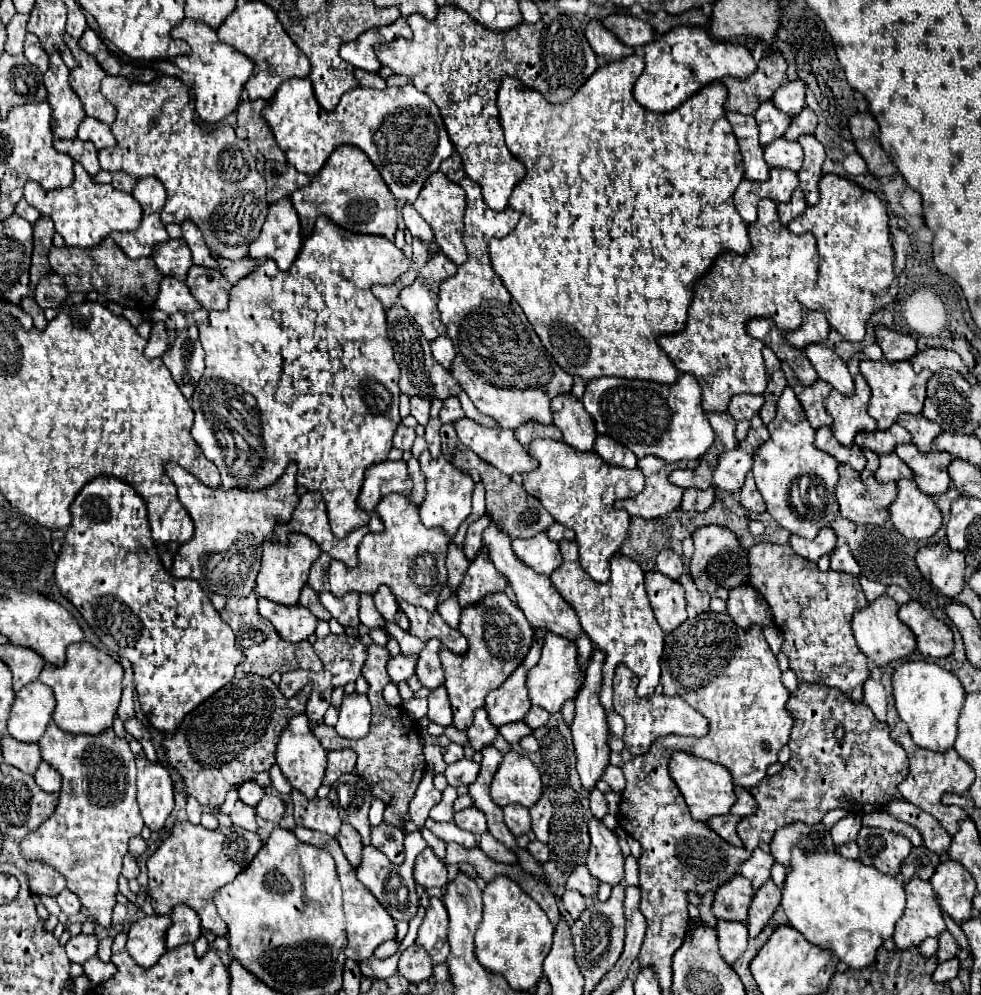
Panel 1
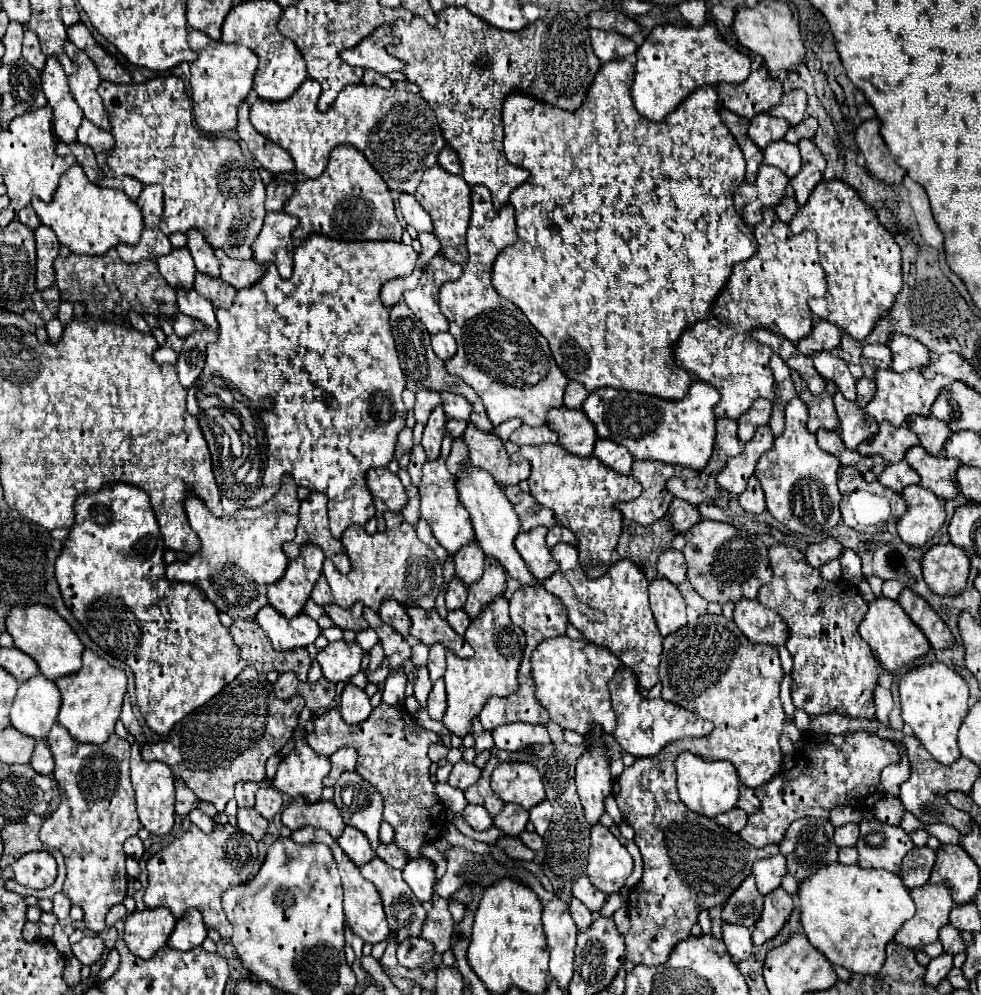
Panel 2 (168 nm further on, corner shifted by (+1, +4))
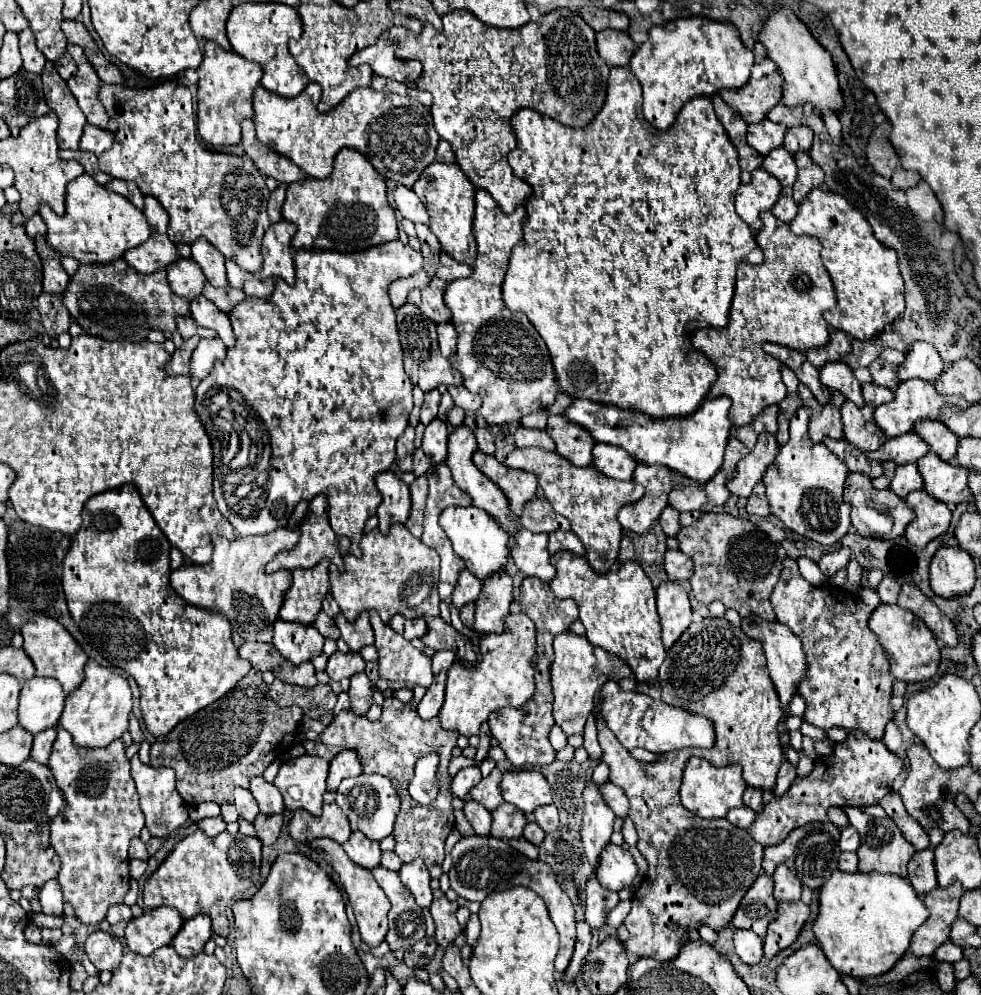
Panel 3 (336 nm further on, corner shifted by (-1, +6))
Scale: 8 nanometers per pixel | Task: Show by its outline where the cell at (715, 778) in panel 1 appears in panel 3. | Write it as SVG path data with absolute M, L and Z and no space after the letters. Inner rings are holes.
M692 756L684 766L684 778L680 788L682 806L702 818L724 818L728 810L742 806L742 792L746 782L742 780L742 768L738 764L728 766L712 766L708 760Z

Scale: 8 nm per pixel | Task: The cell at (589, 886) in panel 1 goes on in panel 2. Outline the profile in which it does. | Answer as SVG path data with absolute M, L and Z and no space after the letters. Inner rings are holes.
M582 876L580 880L574 882L572 894L574 894L574 898L578 898L582 904L586 904L586 908L588 908L590 912L600 912L600 908L602 908L604 902L608 900L608 896L606 896L604 892L596 890L596 888L590 884L588 876Z

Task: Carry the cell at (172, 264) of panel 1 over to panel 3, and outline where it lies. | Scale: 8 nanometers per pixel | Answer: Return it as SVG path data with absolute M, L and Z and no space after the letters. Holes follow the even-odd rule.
M180 258L174 264L170 264L166 272L168 272L168 284L178 296L192 300L202 294L206 278L200 266L196 266L194 258Z

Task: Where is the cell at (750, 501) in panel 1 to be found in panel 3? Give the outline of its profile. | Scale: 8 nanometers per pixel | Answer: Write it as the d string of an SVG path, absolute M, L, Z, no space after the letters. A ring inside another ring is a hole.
M758 482L752 490L752 494L748 496L748 504L746 504L746 512L754 514L754 516L768 516L770 514L770 506L764 494L764 484Z

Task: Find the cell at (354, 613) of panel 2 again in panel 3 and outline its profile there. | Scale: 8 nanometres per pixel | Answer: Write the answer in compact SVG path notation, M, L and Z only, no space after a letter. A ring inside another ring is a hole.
M362 612L354 622L348 622L342 614L338 614L334 618L334 622L340 628L342 638L346 640L346 644L350 646L352 652L358 652L362 646L374 644L374 630L370 626L368 612Z

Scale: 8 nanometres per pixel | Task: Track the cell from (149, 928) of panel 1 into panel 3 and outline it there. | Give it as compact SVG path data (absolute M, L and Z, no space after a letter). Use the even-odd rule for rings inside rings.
M170 906L146 910L140 918L128 920L126 946L140 956L150 956L154 950L172 942L182 922L182 916Z

